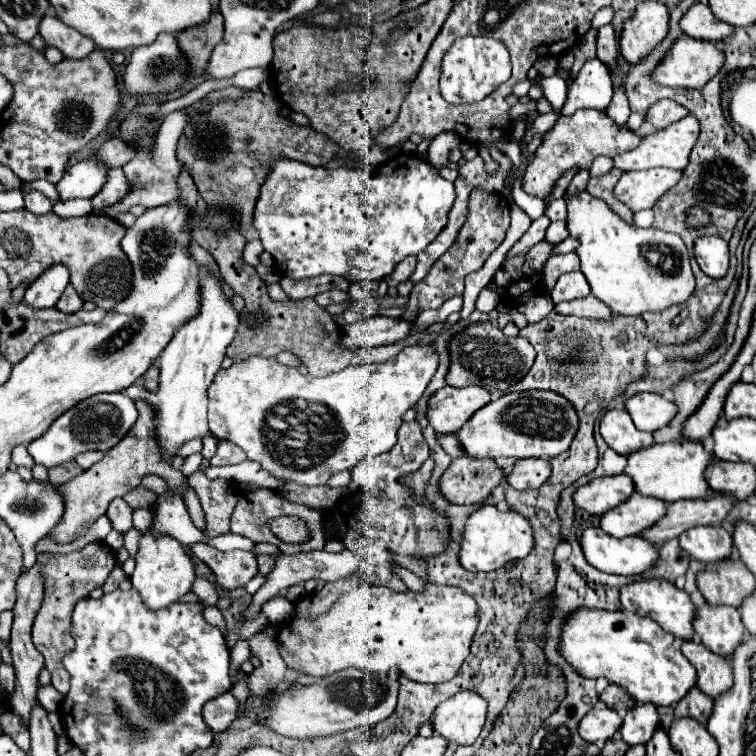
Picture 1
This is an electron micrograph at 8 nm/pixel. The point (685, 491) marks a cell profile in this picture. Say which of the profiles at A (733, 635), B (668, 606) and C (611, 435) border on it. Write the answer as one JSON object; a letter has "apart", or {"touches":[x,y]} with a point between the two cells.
{"A":"apart","B":"apart","C":{"touches":[640,448]}}

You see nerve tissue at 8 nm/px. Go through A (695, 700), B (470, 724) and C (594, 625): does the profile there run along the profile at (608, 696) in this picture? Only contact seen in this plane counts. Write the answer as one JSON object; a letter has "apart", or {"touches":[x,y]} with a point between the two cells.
{"A":"apart","B":"apart","C":{"touches":[625,690]}}

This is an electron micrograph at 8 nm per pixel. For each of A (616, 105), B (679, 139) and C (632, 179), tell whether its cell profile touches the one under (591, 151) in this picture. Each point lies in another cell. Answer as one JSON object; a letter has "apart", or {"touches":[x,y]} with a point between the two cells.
{"A":{"touches":[612,120]},"B":{"touches":[628,150]},"C":"apart"}

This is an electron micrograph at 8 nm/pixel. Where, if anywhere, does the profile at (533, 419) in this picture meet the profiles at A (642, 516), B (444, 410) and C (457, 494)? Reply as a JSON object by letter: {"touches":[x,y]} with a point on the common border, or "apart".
{"A":"apart","B":{"touches":[471,416]},"C":{"touches":[478,458]}}

